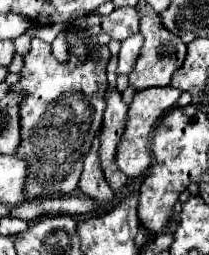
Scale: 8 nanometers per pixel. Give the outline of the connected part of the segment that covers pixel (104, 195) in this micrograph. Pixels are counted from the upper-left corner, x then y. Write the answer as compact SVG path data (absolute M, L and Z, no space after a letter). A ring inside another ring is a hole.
M100 138L94 140L92 152L84 160L84 170L82 170L82 176L78 182L78 190L84 196L88 196L100 204L110 204L114 200L114 192L110 190L110 186L104 180L100 160L98 160L98 146L100 146Z

